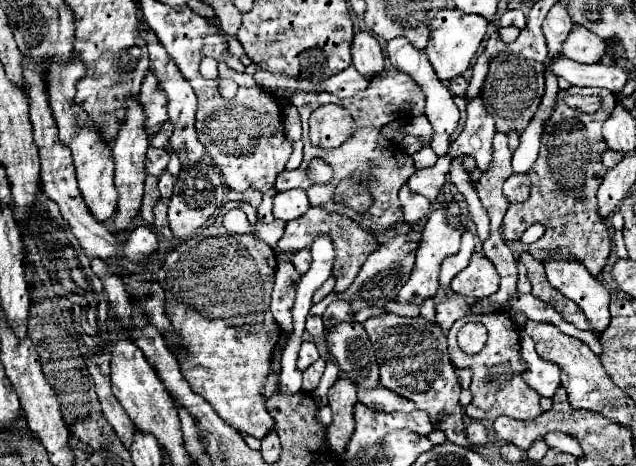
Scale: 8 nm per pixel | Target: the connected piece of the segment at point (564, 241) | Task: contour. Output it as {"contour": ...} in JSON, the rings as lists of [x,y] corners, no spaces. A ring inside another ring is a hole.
{"contour":[[[570,87],[568,91],[560,91],[556,111],[542,135],[540,155],[528,171],[528,177],[532,181],[530,199],[520,205],[510,205],[504,217],[504,235],[512,241],[520,239],[526,227],[534,223],[544,225],[544,235],[528,247],[528,253],[536,261],[546,261],[548,257],[568,257],[572,261],[584,263],[592,277],[598,277],[602,273],[610,255],[612,241],[606,221],[600,217],[596,205],[596,191],[602,183],[602,177],[606,175],[606,167],[602,165],[600,157],[608,149],[600,133],[602,123],[608,119],[614,107],[616,99],[606,89]],[[566,95],[598,95],[602,97],[602,105],[594,115],[582,115],[562,101]]]}

